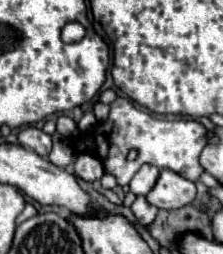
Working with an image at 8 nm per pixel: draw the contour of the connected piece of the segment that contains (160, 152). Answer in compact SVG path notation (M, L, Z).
M118 97L110 103L108 121L98 123L92 133L82 133L74 145L78 151L90 151L98 155L104 163L104 169L116 175L118 185L128 185L134 173L144 165L156 165L159 169L170 169L184 175L190 181L200 181L204 167L198 157L206 147L206 127L194 119L176 117L168 119L165 116L151 114L131 100Z

